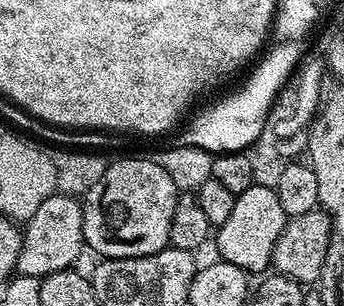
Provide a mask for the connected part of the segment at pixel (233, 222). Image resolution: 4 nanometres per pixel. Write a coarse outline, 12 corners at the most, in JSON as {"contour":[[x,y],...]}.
{"contour":[[272,187],[237,196],[215,231],[224,262],[270,270],[287,214]]}

